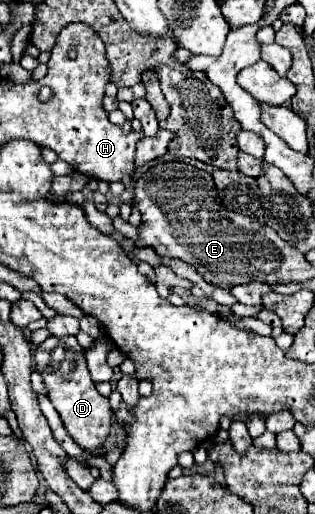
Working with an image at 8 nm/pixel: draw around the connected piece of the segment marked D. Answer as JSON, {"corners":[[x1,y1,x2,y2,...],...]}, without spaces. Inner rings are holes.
{"corners":[[50,336,48,340,44,340,44,344,36,348,34,360,48,388,48,398,58,410,72,440,84,450,100,448,106,442,106,436,110,434,112,410,110,410,108,398,96,392,96,386,84,362,84,350,78,344,78,340,74,336,62,336,62,338]]}

